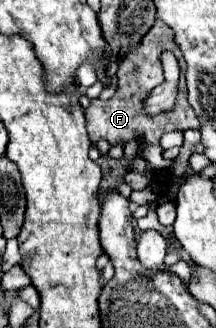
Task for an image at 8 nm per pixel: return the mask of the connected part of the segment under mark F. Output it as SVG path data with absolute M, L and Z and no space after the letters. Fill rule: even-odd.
M157 20L153 24L153 28L149 30L149 36L145 36L145 40L141 42L141 48L135 48L123 62L121 62L121 68L117 72L117 80L119 80L119 86L117 86L117 92L109 98L109 100L103 101L100 99L92 99L89 108L85 110L85 120L87 120L87 132L89 132L89 138L91 142L97 142L97 140L107 140L109 144L115 144L117 140L123 140L123 142L129 142L129 140L135 140L135 138L141 138L145 144L159 144L159 138L161 134L165 132L171 132L171 130L179 130L179 132L185 132L189 128L199 128L199 120L193 112L193 108L189 106L187 102L187 86L185 86L185 60L181 56L181 50L179 46L175 44L175 38L173 38L173 30ZM163 50L171 50L177 58L179 58L179 64L181 64L181 78L179 78L179 94L177 94L177 100L175 100L175 108L169 112L169 114L155 114L155 116L149 116L145 112L141 112L141 104L145 102L145 98L149 96L149 92L159 86L163 82L163 68L161 68L161 52Z

